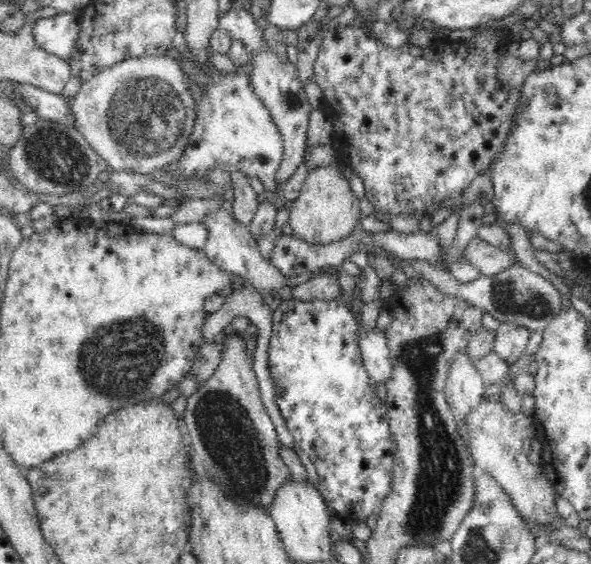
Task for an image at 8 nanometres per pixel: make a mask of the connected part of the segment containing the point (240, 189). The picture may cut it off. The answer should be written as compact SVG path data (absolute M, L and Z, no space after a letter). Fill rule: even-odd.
M236 170L231 174L233 186L231 192L234 194L234 202L230 208L233 219L250 228L251 220L257 212L260 203L258 194L251 187L250 178L245 173Z

